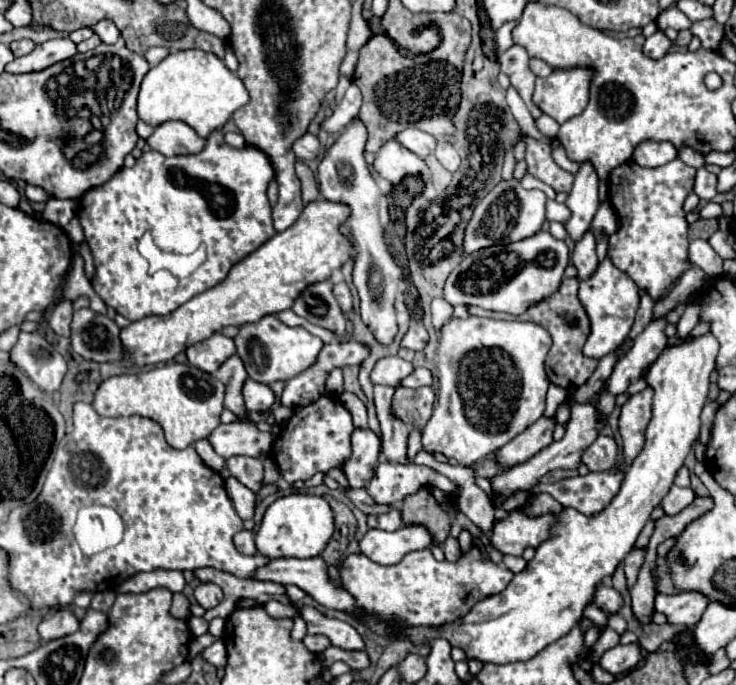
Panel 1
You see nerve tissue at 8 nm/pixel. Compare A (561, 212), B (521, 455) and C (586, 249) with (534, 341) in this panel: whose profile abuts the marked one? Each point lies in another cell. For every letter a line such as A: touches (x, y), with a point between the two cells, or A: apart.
A: apart
B: touches (518, 434)
C: apart

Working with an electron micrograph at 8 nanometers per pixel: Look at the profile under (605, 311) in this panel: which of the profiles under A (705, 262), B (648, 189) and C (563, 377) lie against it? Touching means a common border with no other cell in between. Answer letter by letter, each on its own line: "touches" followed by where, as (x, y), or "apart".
A: apart
B: touches (623, 271)
C: touches (585, 355)

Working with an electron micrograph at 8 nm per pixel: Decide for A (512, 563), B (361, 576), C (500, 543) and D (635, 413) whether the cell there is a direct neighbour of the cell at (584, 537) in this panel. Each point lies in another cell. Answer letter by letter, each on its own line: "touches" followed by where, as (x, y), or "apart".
A: touches (522, 570)
B: touches (464, 614)
C: touches (550, 531)
D: touches (646, 426)

